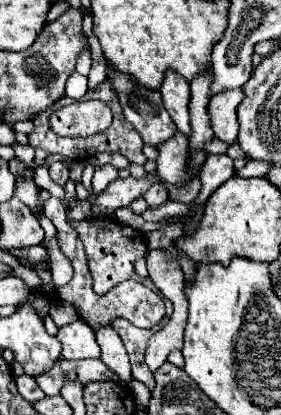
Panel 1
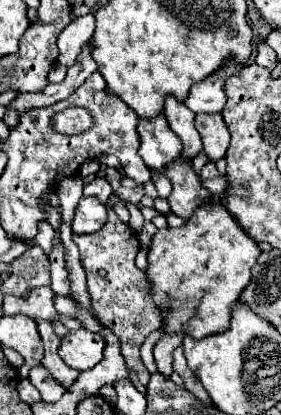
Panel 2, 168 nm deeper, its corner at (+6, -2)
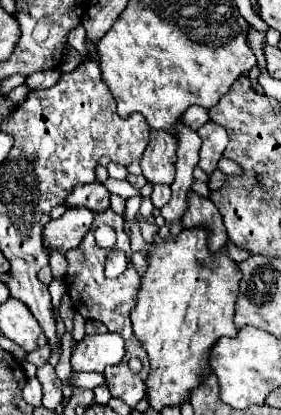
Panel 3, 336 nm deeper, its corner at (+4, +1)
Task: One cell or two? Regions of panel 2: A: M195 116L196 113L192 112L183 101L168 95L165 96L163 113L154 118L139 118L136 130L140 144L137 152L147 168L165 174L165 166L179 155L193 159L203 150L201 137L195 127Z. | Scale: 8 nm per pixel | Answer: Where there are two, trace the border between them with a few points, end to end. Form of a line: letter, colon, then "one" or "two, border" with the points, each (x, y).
A: two, border (163, 113), (167, 126), (181, 142), (181, 154)

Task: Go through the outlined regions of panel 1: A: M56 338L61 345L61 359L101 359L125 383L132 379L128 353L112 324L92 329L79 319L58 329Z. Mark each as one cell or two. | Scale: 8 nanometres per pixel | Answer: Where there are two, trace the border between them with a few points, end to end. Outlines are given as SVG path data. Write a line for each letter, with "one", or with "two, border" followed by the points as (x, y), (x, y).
A: two, border (94, 329), (94, 337), (100, 348), (100, 358)

